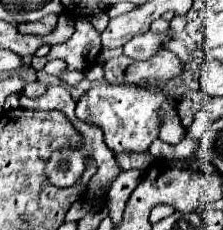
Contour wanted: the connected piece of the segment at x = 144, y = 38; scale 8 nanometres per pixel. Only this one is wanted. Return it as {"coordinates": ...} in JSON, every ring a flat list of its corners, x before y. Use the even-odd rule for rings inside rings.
{"coordinates":[[171,30,165,32,165,34,153,34,153,32,145,32,145,34,139,34,135,38,131,38,125,46,123,46,123,54,125,56,131,56,135,60,147,60,151,58,161,46,163,42,171,38]]}

